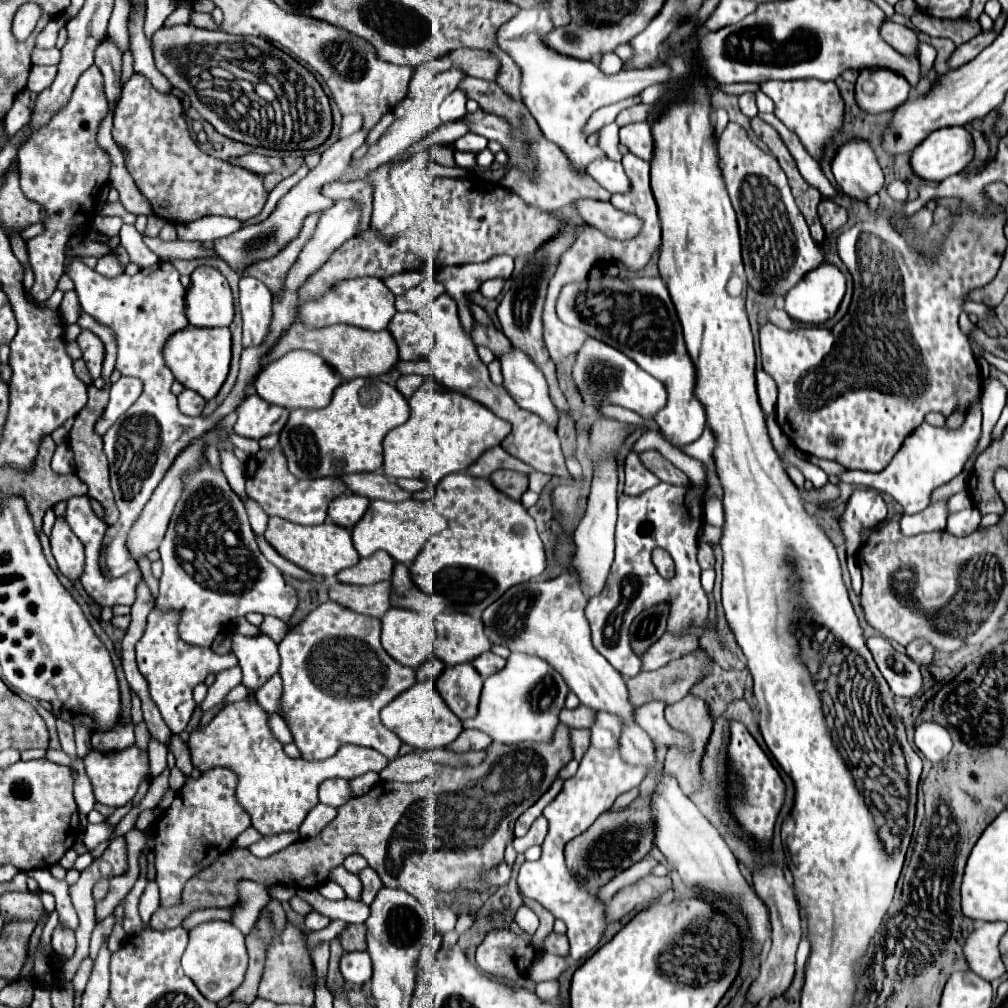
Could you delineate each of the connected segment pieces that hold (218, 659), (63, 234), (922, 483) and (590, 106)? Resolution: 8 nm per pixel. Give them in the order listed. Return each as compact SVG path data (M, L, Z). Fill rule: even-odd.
M154 607L148 615L146 631L142 639L136 643L138 669L146 677L150 685L150 695L154 703L158 705L162 719L166 721L172 733L182 733L194 713L196 703L192 699L192 689L198 683L202 683L210 673L218 675L220 671L238 665L238 659L234 657L234 653L218 655L218 653L212 653L212 649L204 649L204 647L182 641L178 637L178 621L180 621L178 611L162 611Z
M90 65L78 79L72 99L52 121L36 133L24 149L18 153L20 187L32 201L44 205L52 213L52 221L44 221L46 231L34 239L28 239L30 265L36 275L30 295L36 301L46 301L54 291L60 275L64 273L64 247L74 227L90 231L90 223L96 211L96 195L100 187L108 183L112 169L110 155L98 145L98 125L108 115L108 101L104 97L102 73L96 65Z
M974 403L972 409L966 415L966 421L960 429L948 431L938 429L928 423L922 423L912 435L906 437L902 449L894 455L894 459L888 463L886 469L872 473L872 471L844 471L838 475L842 483L854 483L854 485L866 485L880 489L884 493L890 493L902 507L904 513L920 513L928 507L930 493L934 487L940 487L954 479L958 473L962 473L964 463L968 461L968 455L972 453L976 441L980 439L980 423L982 423L982 407L980 403Z
M534 7L534 9L522 9L512 21L500 27L498 41L500 47L506 49L510 57L520 65L522 69L522 97L524 105L530 109L532 117L536 119L542 133L560 145L564 153L568 153L568 159L572 161L572 167L576 171L586 171L588 161L594 161L596 157L604 155L598 147L590 147L586 143L586 137L582 133L582 127L586 125L588 117L610 103L628 99L638 95L642 89L654 85L654 83L666 83L670 79L678 79L690 71L690 65L684 59L672 59L670 65L656 65L652 69L640 69L640 71L620 71L616 75L602 73L594 63L590 61L576 61L572 57L564 57L560 53L552 53L542 43L542 37L552 31L552 21L546 13L546 9Z

